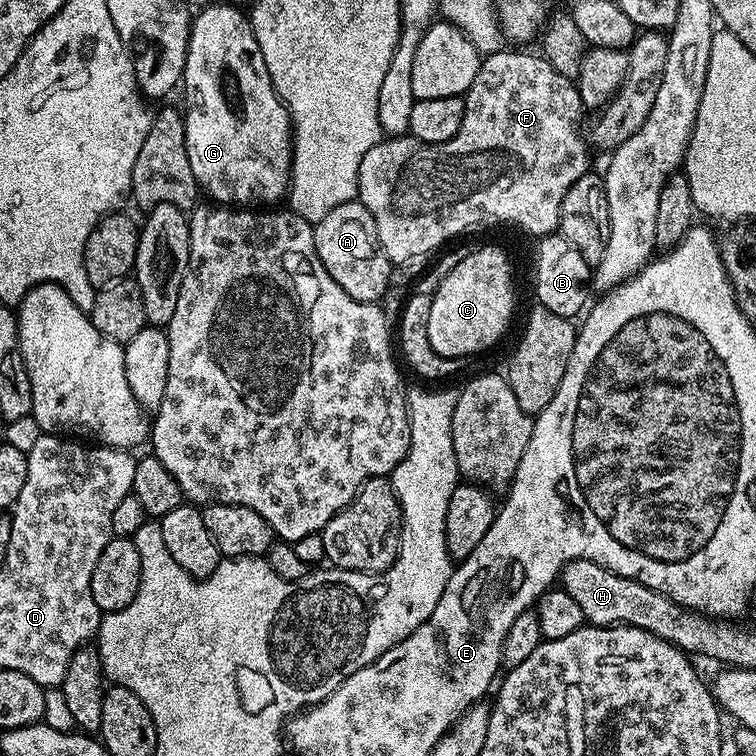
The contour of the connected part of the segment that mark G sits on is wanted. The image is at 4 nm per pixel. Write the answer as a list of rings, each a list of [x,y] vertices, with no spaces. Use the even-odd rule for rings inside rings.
[[[212,4],[200,13],[192,16],[192,29],[186,50],[186,66],[184,67],[184,129],[186,130],[186,150],[190,158],[190,170],[194,170],[194,178],[201,189],[204,188],[213,196],[213,201],[224,206],[256,206],[261,200],[261,205],[272,206],[275,200],[283,201],[290,187],[292,178],[292,120],[288,117],[288,108],[280,101],[276,87],[272,85],[270,74],[266,70],[266,62],[262,58],[262,50],[258,46],[258,38],[252,33],[252,22],[247,15],[244,16],[232,4]]]

